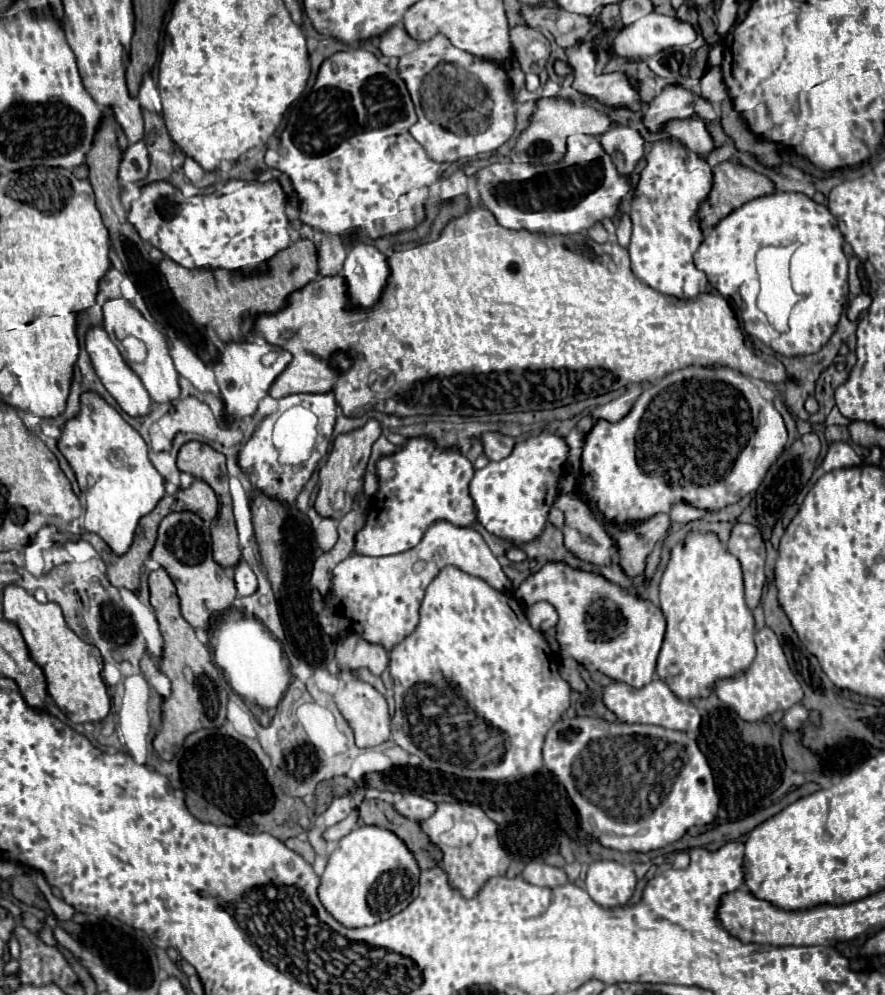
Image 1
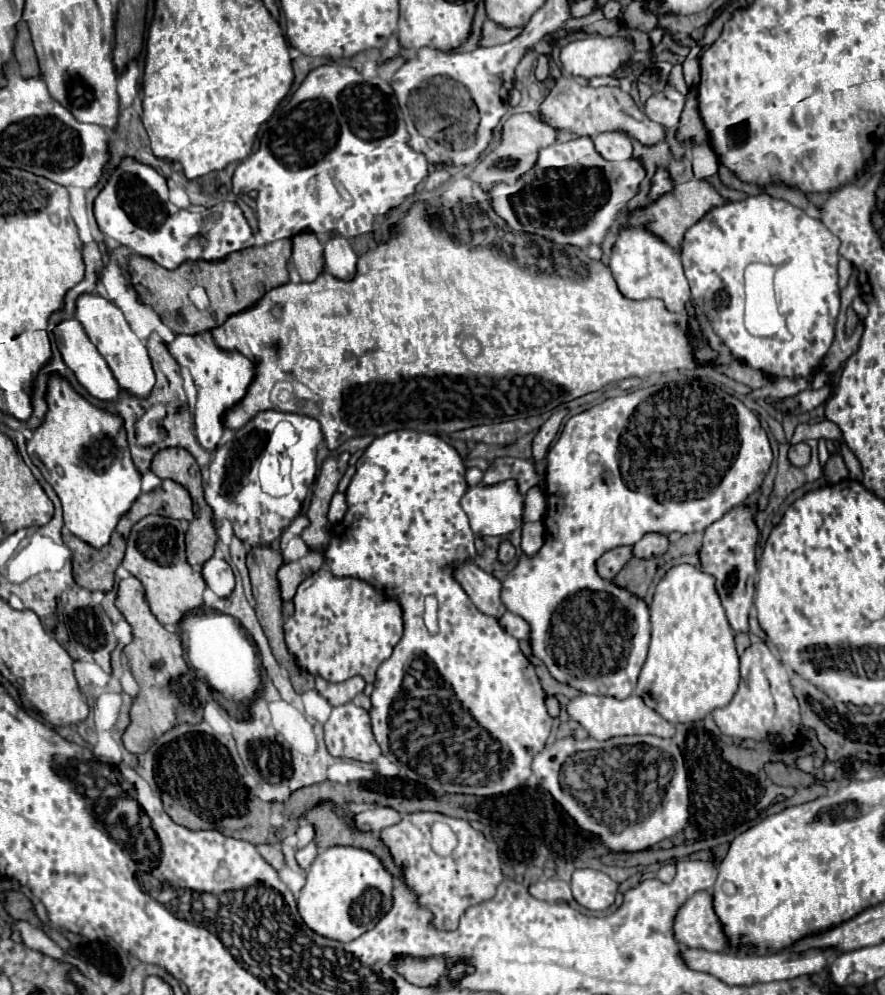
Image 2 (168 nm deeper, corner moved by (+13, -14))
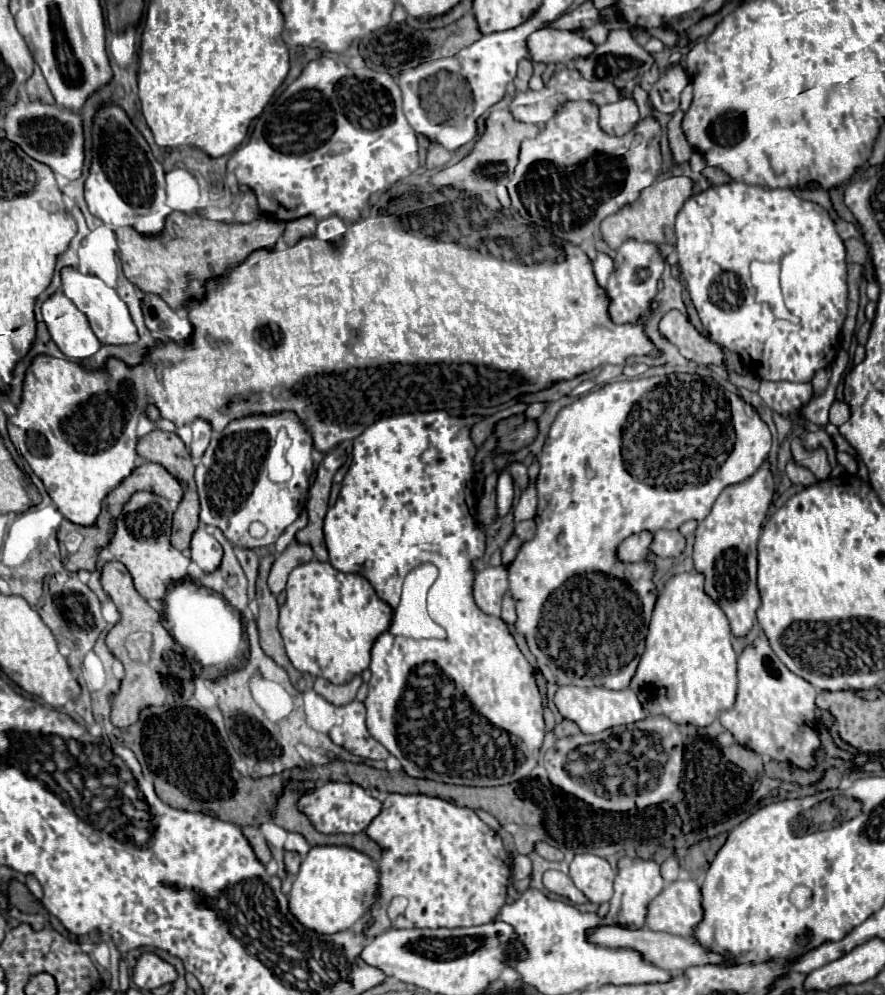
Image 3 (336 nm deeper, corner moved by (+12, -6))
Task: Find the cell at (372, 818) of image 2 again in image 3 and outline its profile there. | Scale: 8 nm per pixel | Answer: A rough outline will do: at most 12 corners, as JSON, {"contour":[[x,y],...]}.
{"contour":[[328,782],[298,808],[324,834],[356,834],[382,802],[356,784]]}

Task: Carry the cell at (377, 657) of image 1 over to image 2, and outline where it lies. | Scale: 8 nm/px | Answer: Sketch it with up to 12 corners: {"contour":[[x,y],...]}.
{"contour":[[361,676],[333,684],[317,678],[315,690],[331,706],[351,702],[365,688]]}

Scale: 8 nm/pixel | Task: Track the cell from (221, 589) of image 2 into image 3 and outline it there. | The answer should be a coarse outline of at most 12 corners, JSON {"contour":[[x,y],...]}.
{"contour":[[198,528],[190,558],[204,572],[220,568],[224,550],[206,530]]}

